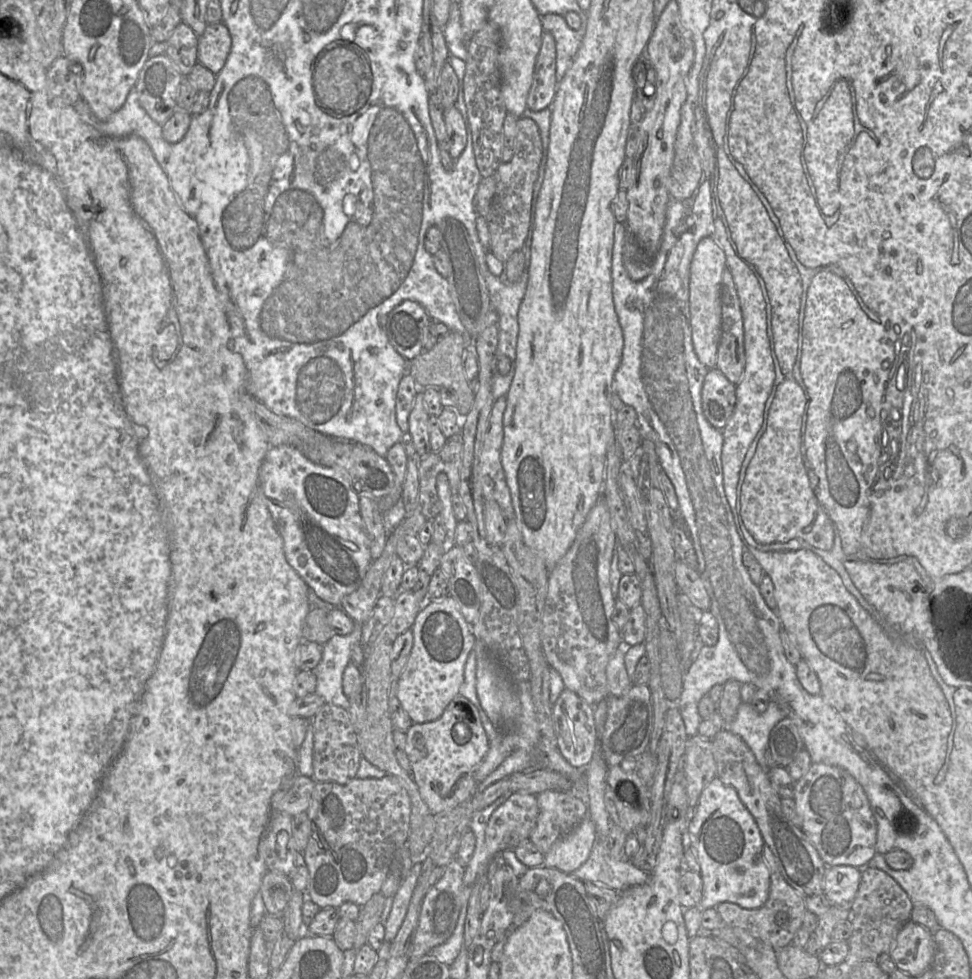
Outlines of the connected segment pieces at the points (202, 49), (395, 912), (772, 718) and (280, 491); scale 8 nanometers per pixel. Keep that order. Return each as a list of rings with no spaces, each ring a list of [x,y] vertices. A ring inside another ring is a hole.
[[[223,22],[208,24],[198,41],[198,62],[217,75],[231,50],[231,36]]]
[[[414,863],[400,888],[392,897],[392,909],[384,922],[384,942],[391,942],[401,928],[421,872],[422,863]]]
[[[750,702],[741,703],[734,719],[726,725],[725,730],[740,736],[753,751],[757,762],[765,769],[770,767],[765,755],[769,735],[773,727],[784,718],[775,705],[760,713]]]
[[[290,445],[269,448],[259,470],[259,479],[266,504],[282,538],[287,562],[321,600],[340,605],[345,596],[359,587],[373,562],[370,540],[360,514],[358,492],[341,470],[315,464]]]

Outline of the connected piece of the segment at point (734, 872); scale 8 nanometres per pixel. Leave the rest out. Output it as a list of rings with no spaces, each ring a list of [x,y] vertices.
[[[717,776],[703,789],[686,832],[687,844],[694,849],[700,864],[703,882],[702,899],[698,905],[684,909],[683,918],[690,938],[702,935],[701,917],[704,910],[719,903],[731,902],[745,909],[763,906],[769,896],[770,872],[763,858],[765,842],[760,829],[737,791]]]

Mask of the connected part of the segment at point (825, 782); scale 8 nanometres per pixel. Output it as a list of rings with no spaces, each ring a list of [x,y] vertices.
[[[813,763],[809,771],[796,780],[793,800],[799,827],[827,866],[848,865],[860,869],[869,867],[867,866],[869,861],[877,853],[875,848],[877,824],[864,789],[848,771],[835,765]]]

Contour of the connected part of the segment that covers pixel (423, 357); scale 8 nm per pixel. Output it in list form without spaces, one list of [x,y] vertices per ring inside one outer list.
[[[455,331],[449,333],[438,341],[431,350],[423,351],[413,360],[409,361],[408,373],[415,379],[418,386],[422,389],[427,387],[449,387],[452,388],[458,398],[455,407],[459,417],[465,417],[472,408],[474,402],[474,390],[468,381],[463,367],[464,338]]]

